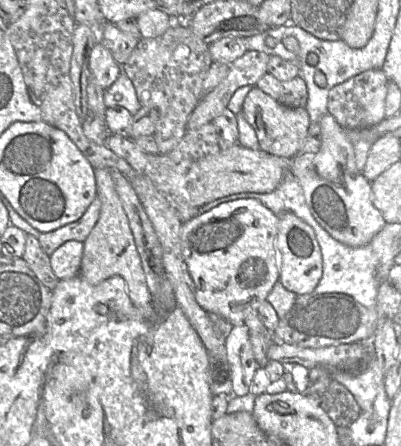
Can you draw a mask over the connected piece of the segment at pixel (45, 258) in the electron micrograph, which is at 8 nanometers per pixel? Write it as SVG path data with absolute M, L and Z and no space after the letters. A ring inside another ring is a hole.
M26 234L22 258L42 284L50 290L55 289L60 280L51 268L50 257L43 251L39 240L34 235Z

